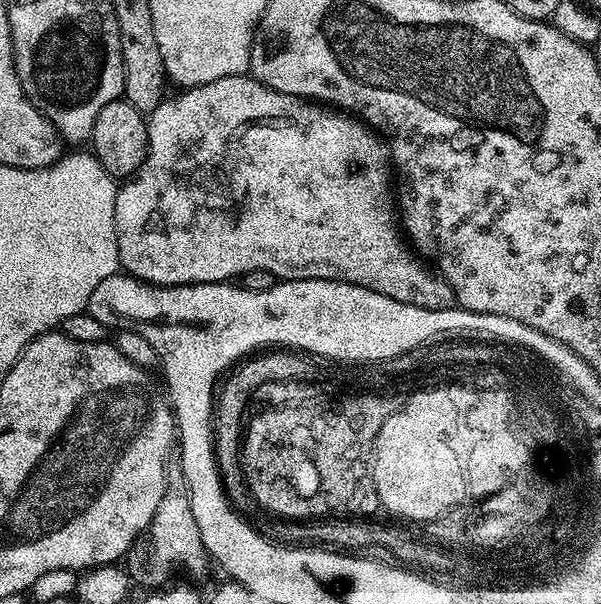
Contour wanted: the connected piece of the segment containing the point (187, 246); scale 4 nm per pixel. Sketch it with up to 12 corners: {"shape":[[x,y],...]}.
{"shape":[[215,78],[148,113],[121,268],[423,310],[360,119]]}

